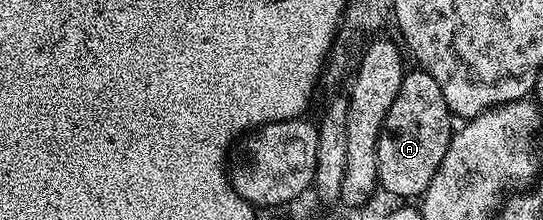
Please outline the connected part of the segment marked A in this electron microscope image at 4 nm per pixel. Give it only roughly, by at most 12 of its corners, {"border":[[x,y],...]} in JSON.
{"border":[[410,68],[377,148],[378,186],[420,198],[455,118],[425,69]]}

